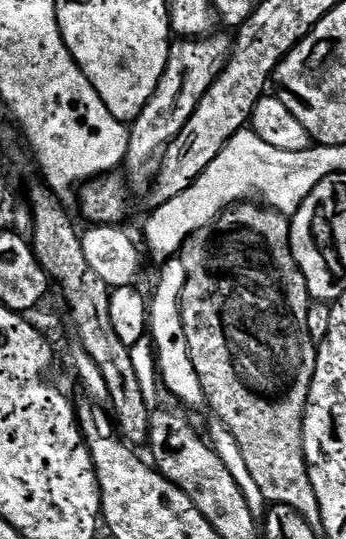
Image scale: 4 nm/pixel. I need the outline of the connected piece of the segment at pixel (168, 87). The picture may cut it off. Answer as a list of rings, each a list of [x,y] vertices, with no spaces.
[[[210,33],[199,39],[178,38],[170,46],[167,57],[167,69],[143,113],[133,120],[129,127],[129,152],[125,158],[124,166],[129,167],[128,183],[137,192],[144,192],[152,188],[158,176],[159,156],[169,146],[169,142],[176,137],[187,125],[187,121],[195,113],[199,101],[211,89],[211,85],[223,73],[229,60],[231,39],[225,35]]]

